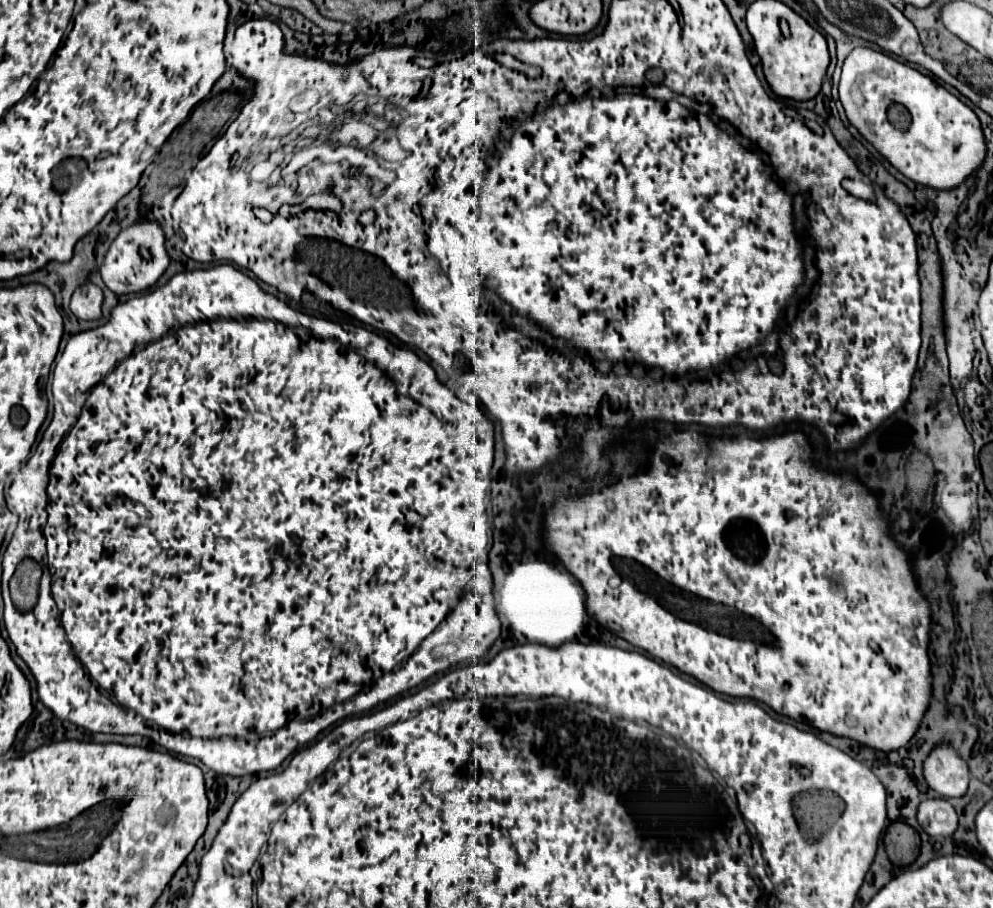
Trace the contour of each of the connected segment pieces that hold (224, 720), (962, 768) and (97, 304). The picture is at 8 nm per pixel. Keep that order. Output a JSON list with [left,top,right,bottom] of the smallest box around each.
[[1,264,501,776],[923,746,970,796],[69,282,103,320]]

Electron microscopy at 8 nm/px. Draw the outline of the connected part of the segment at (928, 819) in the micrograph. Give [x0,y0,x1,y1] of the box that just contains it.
[917,798,957,836]

